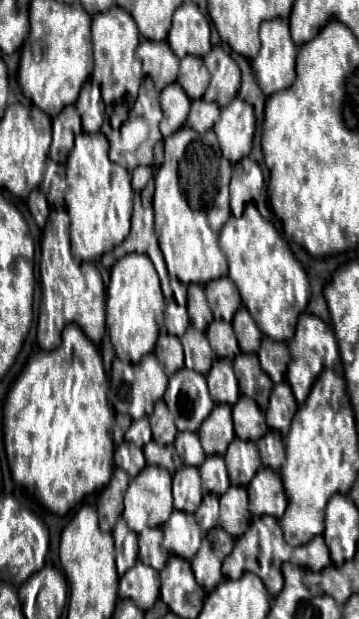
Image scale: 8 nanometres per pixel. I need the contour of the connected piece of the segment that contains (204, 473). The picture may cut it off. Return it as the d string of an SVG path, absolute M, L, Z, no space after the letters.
M206 457L206 461L198 467L198 471L200 471L200 477L202 477L204 494L216 493L216 495L222 495L230 487L224 457Z

